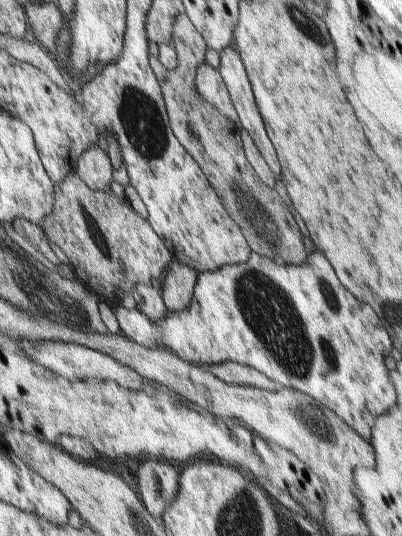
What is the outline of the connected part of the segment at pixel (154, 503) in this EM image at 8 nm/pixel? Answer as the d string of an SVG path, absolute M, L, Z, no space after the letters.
M147 459L141 461L143 463L137 473L139 491L142 492L143 503L146 504L151 516L159 518L179 495L181 476L169 462L147 461Z

